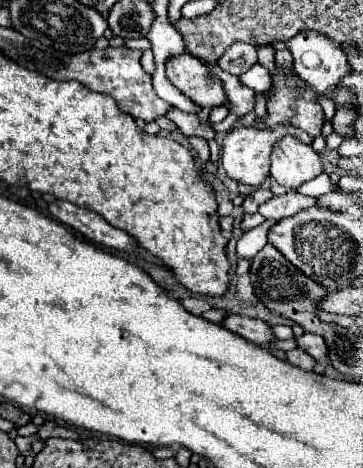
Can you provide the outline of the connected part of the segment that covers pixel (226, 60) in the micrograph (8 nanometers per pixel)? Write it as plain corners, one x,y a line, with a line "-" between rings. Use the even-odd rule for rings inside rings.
235,42
221,58
219,58
219,68
229,72
229,74
243,74
247,72
253,64
257,62
257,48
251,44
243,44
243,42

